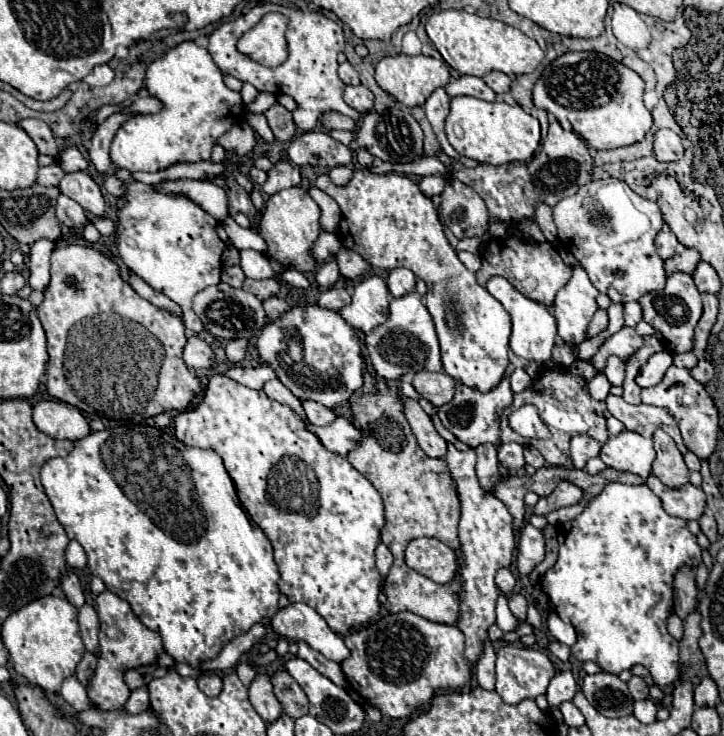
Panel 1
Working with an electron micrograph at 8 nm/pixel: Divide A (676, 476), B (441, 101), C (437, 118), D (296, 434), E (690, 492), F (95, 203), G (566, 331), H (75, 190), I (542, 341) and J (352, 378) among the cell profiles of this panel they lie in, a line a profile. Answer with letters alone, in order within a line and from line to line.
A
B C
D
E
F H
G
I
J

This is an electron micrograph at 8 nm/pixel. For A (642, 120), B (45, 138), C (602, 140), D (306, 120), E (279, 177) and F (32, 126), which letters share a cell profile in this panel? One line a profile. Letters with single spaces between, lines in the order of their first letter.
A C
B F
D
E

